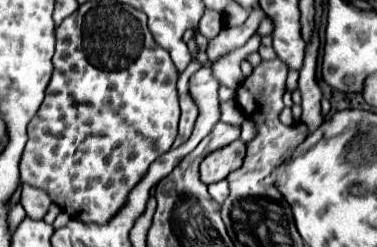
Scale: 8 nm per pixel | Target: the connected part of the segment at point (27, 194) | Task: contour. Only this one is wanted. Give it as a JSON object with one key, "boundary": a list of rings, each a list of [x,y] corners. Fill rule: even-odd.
{"boundary":[[[21,184],[21,206],[25,208],[29,218],[41,220],[45,216],[47,208],[51,206],[51,202],[49,202],[49,196],[45,194],[45,190],[39,190],[29,184]]]}

